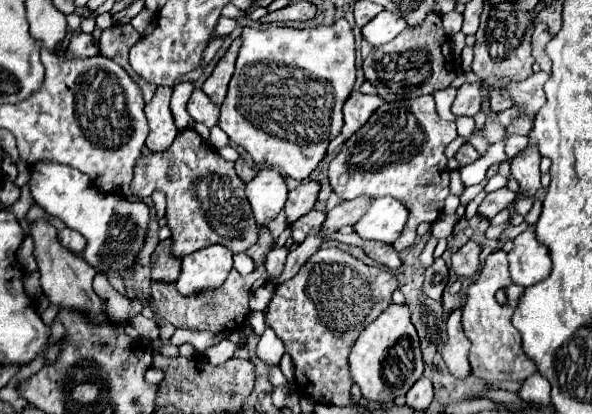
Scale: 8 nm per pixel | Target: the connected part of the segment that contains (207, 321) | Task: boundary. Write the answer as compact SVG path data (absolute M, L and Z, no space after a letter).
M264 266L254 270L248 276L240 276L234 268L230 270L226 282L220 286L220 290L208 290L208 294L196 294L196 298L184 298L182 294L176 294L174 284L172 286L156 286L152 284L152 298L156 312L172 322L176 328L184 330L208 330L208 332L220 332L220 330L238 330L244 320L248 318L248 298L252 292L252 284L258 278L266 278Z

